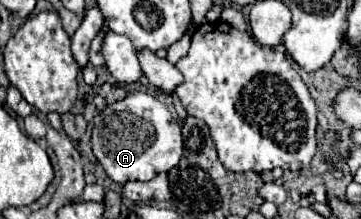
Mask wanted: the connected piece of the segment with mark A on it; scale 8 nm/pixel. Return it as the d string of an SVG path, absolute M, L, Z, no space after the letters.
M135 92L115 104L109 104L105 110L101 110L93 118L91 148L93 148L97 162L109 174L109 178L113 178L119 184L125 184L129 180L151 180L161 172L169 172L181 160L183 136L181 136L179 122L171 116L171 112L159 100L155 100L147 92Z

